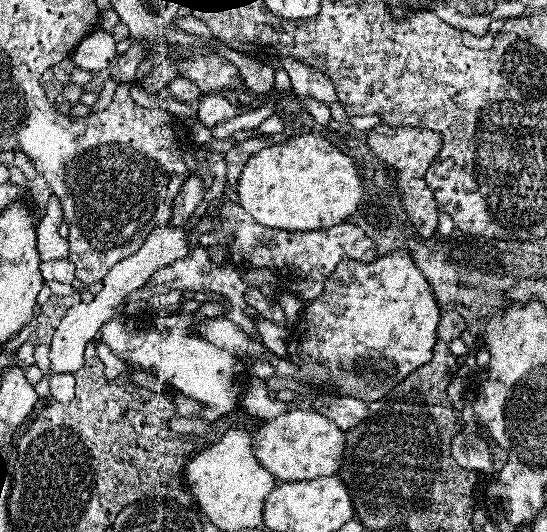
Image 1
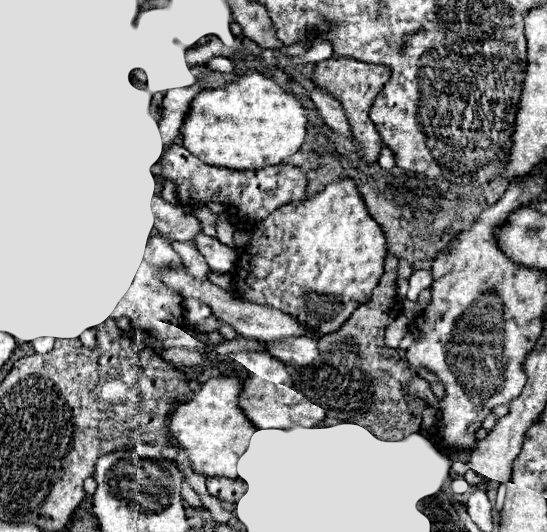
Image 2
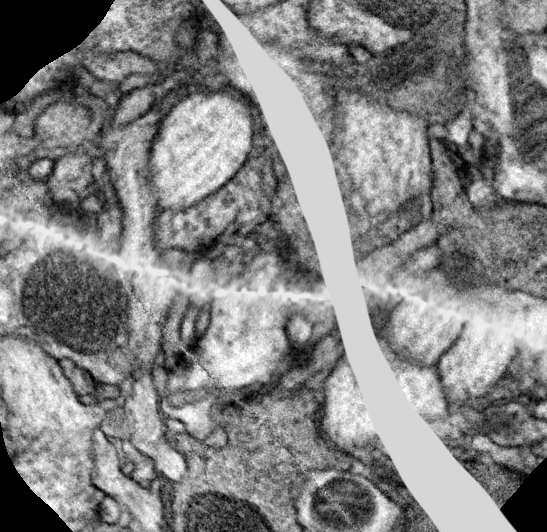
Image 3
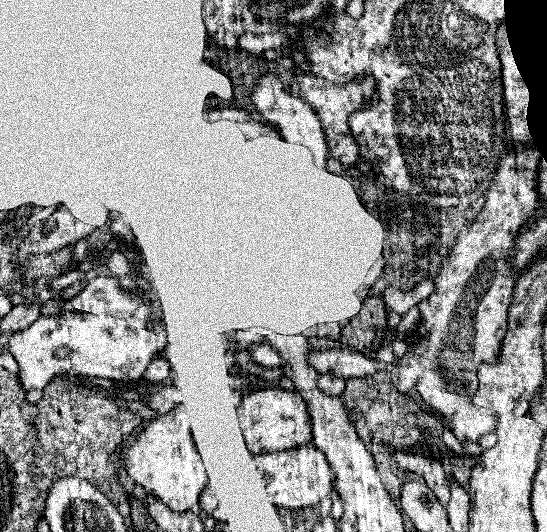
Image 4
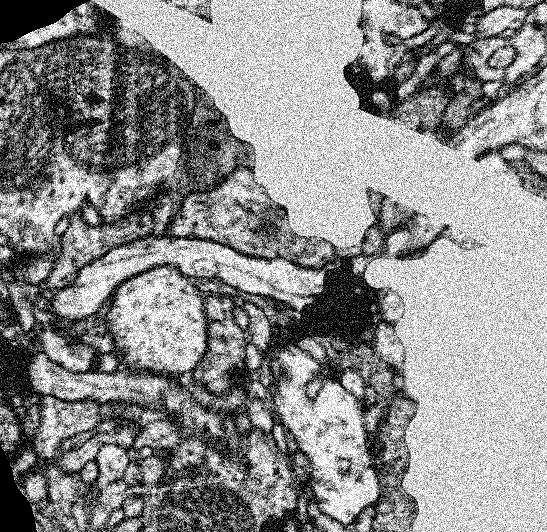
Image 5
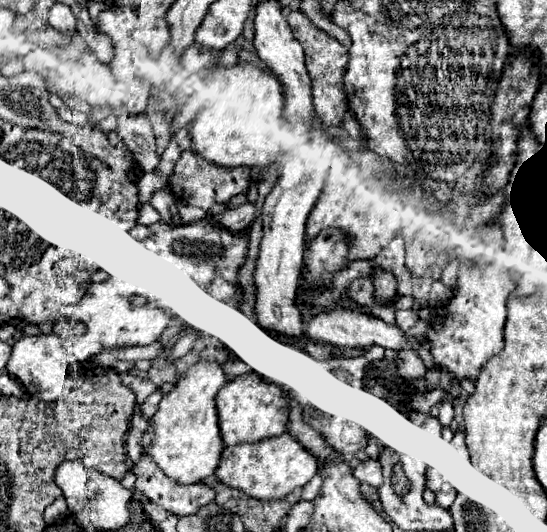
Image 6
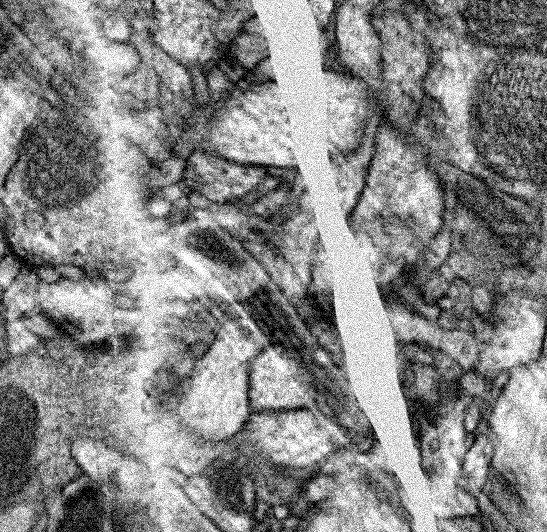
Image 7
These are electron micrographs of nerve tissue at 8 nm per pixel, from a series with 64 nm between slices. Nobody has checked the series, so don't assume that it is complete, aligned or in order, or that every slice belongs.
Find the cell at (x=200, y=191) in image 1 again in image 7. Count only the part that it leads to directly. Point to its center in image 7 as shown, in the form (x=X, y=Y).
(x=143, y=83)

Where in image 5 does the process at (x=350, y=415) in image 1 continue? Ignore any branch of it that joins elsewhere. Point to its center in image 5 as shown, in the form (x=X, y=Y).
(x=374, y=237)

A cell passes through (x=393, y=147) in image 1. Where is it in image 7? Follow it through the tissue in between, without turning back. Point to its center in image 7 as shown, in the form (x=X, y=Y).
(x=406, y=58)

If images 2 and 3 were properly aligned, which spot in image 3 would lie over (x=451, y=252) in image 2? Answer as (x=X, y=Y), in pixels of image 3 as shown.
(x=465, y=86)

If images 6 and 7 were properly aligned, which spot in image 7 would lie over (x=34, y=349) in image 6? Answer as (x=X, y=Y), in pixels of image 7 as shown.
(x=75, y=289)

